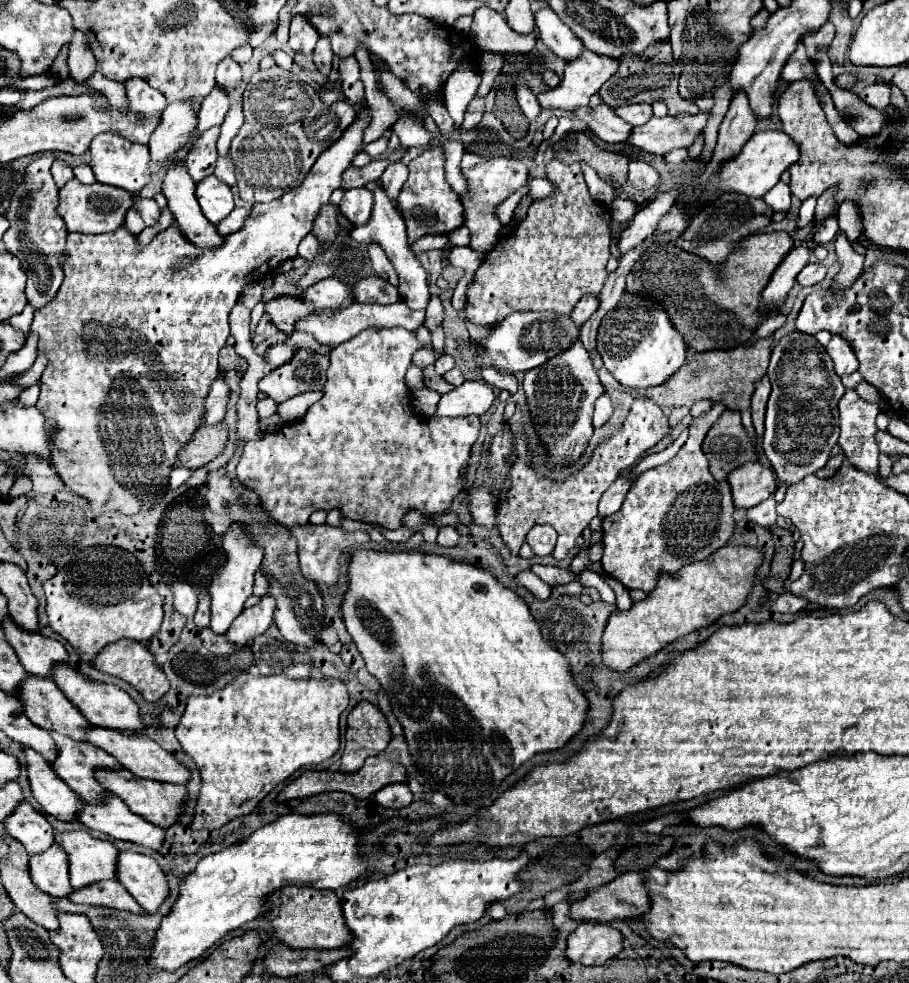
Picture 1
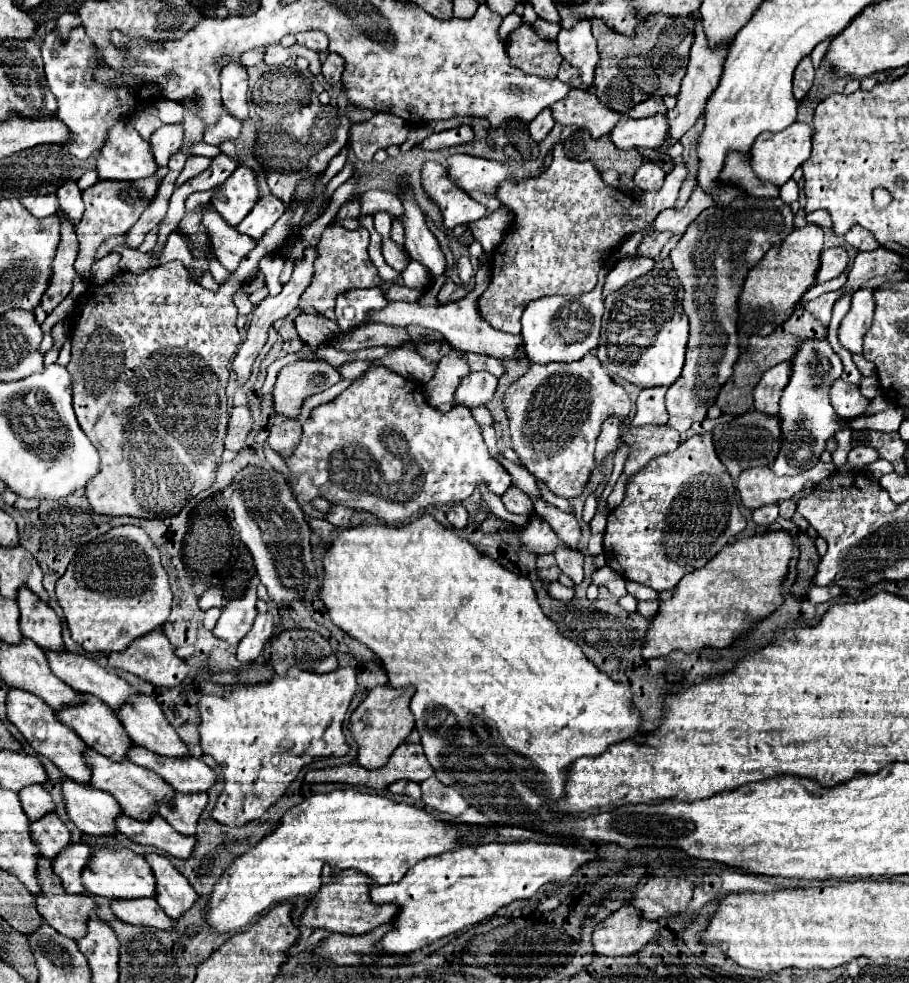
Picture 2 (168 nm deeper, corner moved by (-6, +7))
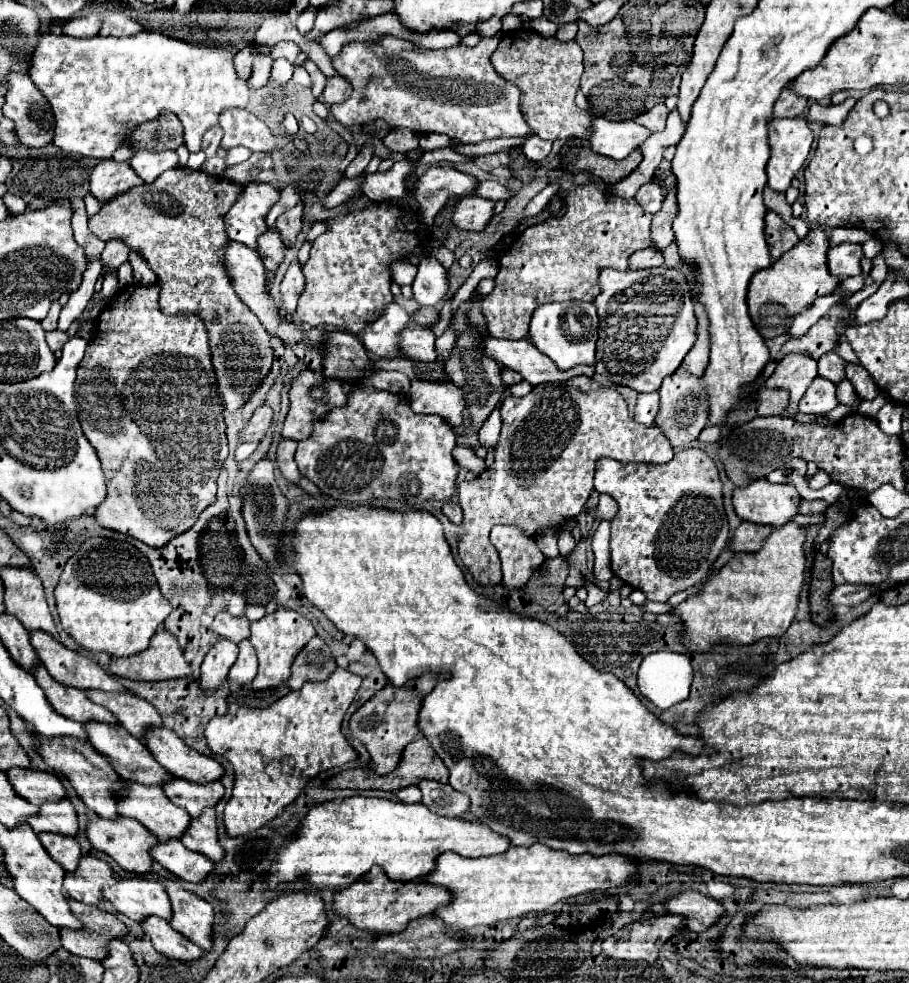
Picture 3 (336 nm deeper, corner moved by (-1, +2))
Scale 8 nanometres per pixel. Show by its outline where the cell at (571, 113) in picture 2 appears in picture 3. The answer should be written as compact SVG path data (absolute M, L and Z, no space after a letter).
M517 30L517 32L505 32L501 38L501 44L491 56L491 64L497 70L501 78L515 84L521 90L521 112L525 116L525 122L529 124L531 132L537 134L543 140L557 140L557 138L585 138L591 130L591 114L587 110L581 110L575 104L575 92L580 88L580 80L583 74L583 52L577 48L577 44L571 42L557 42L555 38L543 38L531 30Z

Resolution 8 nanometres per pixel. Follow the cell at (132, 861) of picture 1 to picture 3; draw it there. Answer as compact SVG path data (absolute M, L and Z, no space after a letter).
M165 880L165 890L169 894L169 900L173 904L173 918L171 926L181 932L185 938L201 946L203 950L213 948L213 920L215 910L209 902L195 896L193 892L187 892L179 886L179 882Z

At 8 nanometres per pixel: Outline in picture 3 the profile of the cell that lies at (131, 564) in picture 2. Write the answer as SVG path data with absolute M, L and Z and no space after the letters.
M89 538L81 544L63 568L55 600L63 630L89 652L107 652L111 658L145 650L157 626L171 614L147 556L133 544L111 538Z

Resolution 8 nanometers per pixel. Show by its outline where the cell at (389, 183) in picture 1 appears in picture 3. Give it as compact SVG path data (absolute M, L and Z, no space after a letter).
M425 258L425 262L419 262L419 272L413 282L415 300L419 306L435 306L445 298L449 290L445 274L447 270L435 258Z

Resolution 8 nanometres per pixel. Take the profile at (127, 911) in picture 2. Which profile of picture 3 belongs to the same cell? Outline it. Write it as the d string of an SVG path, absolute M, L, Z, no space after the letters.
M149 916L141 926L145 934L151 938L151 944L155 946L155 950L167 958L173 958L179 962L193 962L205 956L205 952L197 944L181 936L177 930L169 926L169 922L157 916Z

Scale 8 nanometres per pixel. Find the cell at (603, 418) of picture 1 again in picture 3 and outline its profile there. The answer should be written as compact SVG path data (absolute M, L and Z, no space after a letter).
M699 448L681 450L667 464L621 464L611 458L601 458L595 472L595 490L599 494L609 494L619 504L611 520L611 570L619 580L641 590L651 602L667 602L673 594L703 582L727 544L729 524L723 510L717 466Z

